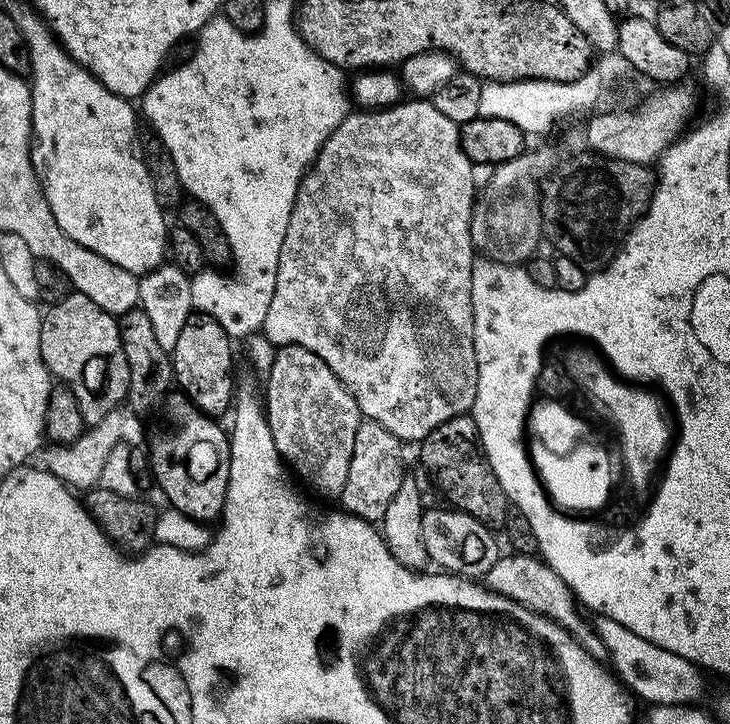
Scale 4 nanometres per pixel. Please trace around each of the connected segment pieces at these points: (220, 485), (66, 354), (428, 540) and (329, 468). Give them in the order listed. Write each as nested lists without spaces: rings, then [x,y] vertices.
[[[173,390],[164,398],[164,403],[158,409],[160,421],[152,432],[152,445],[148,448],[147,459],[152,465],[155,487],[160,487],[162,495],[168,499],[167,503],[182,514],[195,520],[205,522],[219,521],[224,511],[224,499],[230,478],[230,439],[229,433],[219,428],[217,421],[208,416],[183,392]]]
[[[75,290],[47,311],[40,321],[40,349],[48,375],[67,384],[74,398],[78,398],[85,425],[102,422],[106,414],[117,411],[119,404],[127,401],[130,386],[130,366],[126,366],[117,317]]]
[[[450,506],[445,507],[432,509],[429,507],[423,513],[422,540],[425,542],[429,561],[437,569],[454,576],[483,578],[502,555],[502,549],[496,545],[496,536],[492,533],[495,531],[489,525],[475,520],[470,514]]]
[[[283,345],[268,368],[266,379],[268,386],[262,391],[262,411],[268,417],[278,454],[318,495],[339,498],[350,474],[354,434],[358,434],[362,419],[358,402],[354,402],[350,390],[346,390],[334,370],[318,354],[302,346]]]

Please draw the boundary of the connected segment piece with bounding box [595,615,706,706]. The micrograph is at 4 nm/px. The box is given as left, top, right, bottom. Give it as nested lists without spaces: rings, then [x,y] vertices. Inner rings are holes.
[[[597,615],[596,632],[608,651],[607,663],[621,684],[633,697],[645,700],[645,705],[686,704],[695,705],[696,700],[704,692],[705,673],[696,665],[678,654],[670,654],[670,650],[662,650],[662,646],[654,646],[654,642],[646,642],[646,638],[638,638],[626,626],[611,620],[609,616]]]

